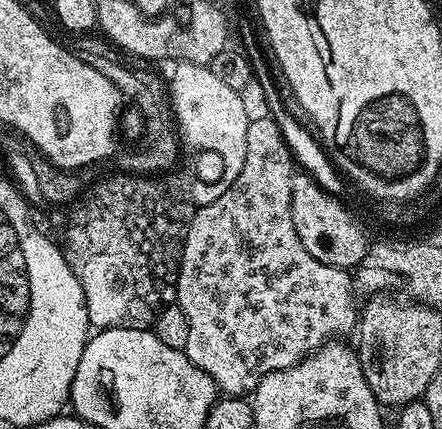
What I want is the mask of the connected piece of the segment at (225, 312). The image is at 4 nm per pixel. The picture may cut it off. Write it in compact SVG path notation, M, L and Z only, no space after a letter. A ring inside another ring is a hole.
M271 117L264 120L252 120L248 124L248 148L246 149L246 155L244 156L244 168L240 168L240 176L236 176L236 180L232 180L232 184L228 188L228 192L224 192L224 196L216 196L216 200L212 200L212 204L207 206L199 206L195 209L194 219L190 221L190 227L186 233L186 239L184 240L184 248L182 249L182 265L178 268L178 293L176 295L177 306L183 309L185 316L188 318L188 342L185 348L188 360L192 360L192 364L196 364L196 368L200 368L204 372L208 372L208 376L212 376L212 380L217 384L219 391L226 396L246 396L253 392L260 380L264 376L268 376L272 372L277 370L287 370L292 368L297 362L301 362L303 358L306 358L310 354L313 354L319 346L337 339L339 336L346 336L346 334L355 329L359 322L360 310L359 307L354 307L354 286L350 283L350 278L345 269L340 266L329 266L324 264L320 260L316 260L316 256L312 256L312 252L308 252L308 248L304 248L304 244L300 240L300 236L296 236L296 224L292 224L292 180L296 173L296 163L293 156L290 154L288 144L285 143L284 136L281 135L281 128L274 122Z

